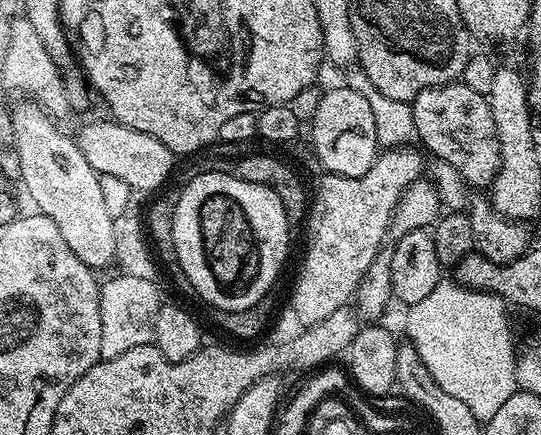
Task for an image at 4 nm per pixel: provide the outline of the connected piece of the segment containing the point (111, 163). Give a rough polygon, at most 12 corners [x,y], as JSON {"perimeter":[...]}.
{"perimeter":[[117,121],[91,122],[76,142],[98,175],[158,191],[175,154]]}

